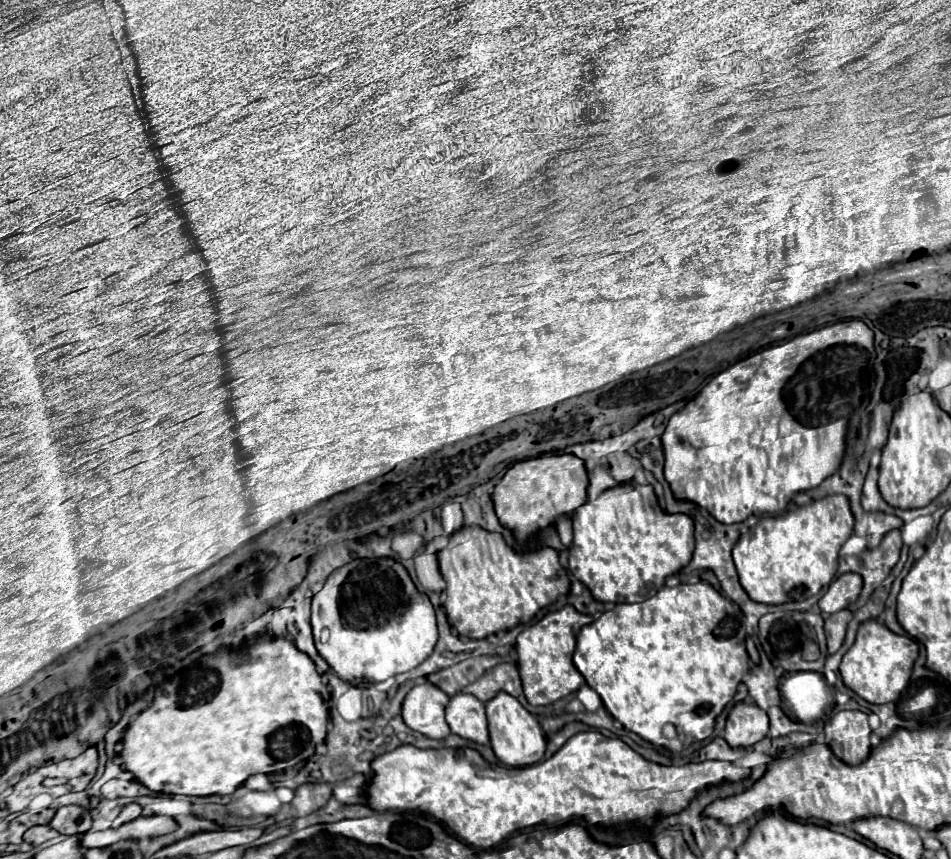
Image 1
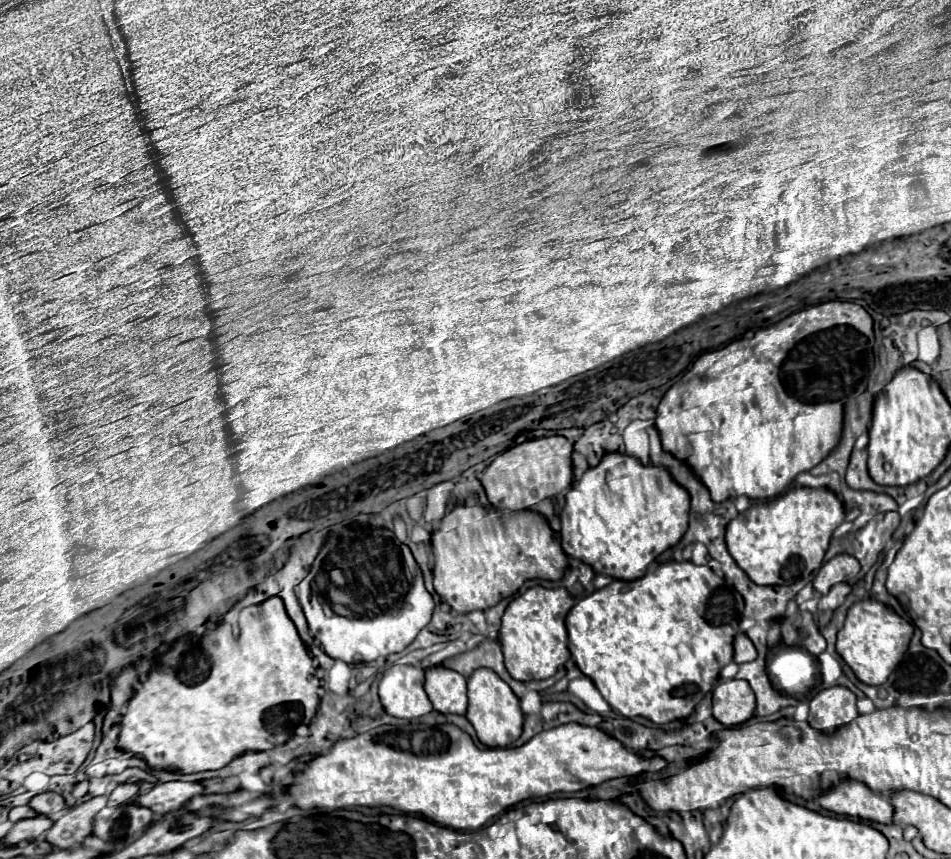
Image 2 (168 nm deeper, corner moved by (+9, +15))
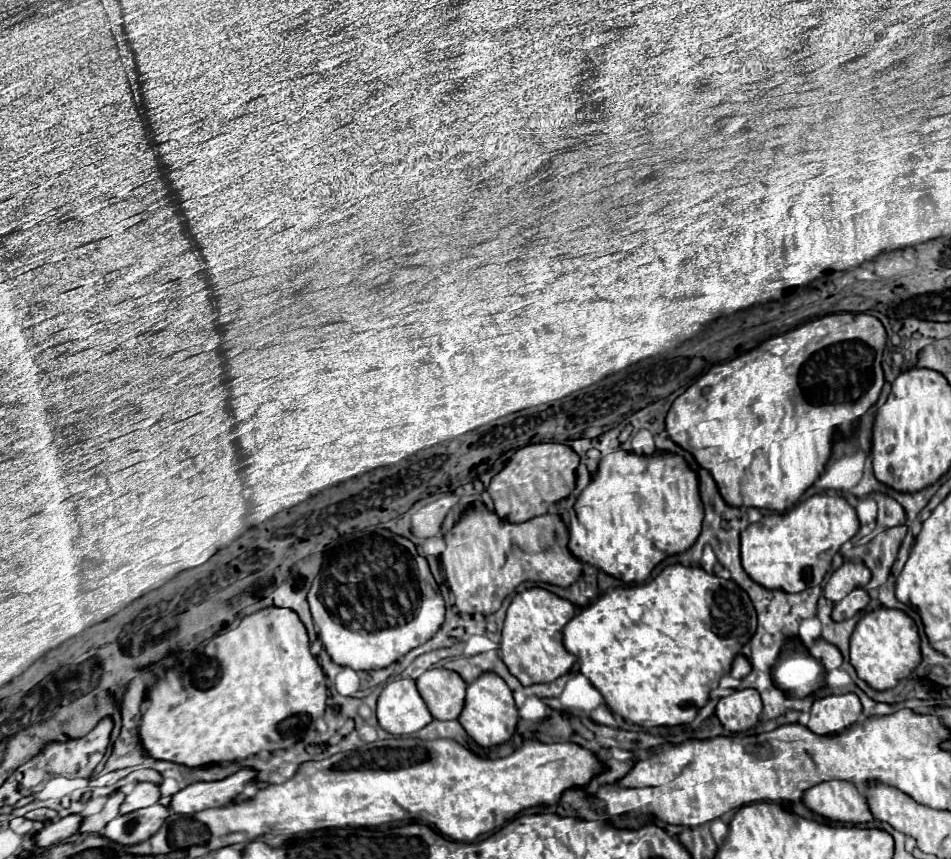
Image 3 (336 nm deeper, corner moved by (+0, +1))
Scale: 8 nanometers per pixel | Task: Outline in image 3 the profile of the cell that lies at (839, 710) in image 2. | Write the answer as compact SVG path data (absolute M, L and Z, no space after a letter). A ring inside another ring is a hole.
M852 692L816 698L810 708L808 728L816 734L840 734L852 726L860 714L862 704Z

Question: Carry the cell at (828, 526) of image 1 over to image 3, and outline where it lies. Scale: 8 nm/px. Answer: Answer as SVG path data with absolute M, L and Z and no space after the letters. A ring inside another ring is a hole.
M814 494L792 510L768 514L758 524L750 524L742 532L742 566L746 574L764 588L802 592L822 582L832 556L858 532L858 528L856 510L844 496Z

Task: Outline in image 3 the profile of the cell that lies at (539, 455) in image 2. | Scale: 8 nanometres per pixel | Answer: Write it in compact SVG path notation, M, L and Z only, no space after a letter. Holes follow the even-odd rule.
M558 442L528 444L524 448L518 448L488 486L496 514L514 524L546 514L552 504L572 494L578 462L578 454L570 446Z

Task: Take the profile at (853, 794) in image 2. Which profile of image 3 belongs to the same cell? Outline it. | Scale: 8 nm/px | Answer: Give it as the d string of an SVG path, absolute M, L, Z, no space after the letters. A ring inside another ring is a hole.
M844 780L820 782L808 788L802 800L806 808L830 820L854 822L854 824L872 820L864 796L858 792L858 788L852 782L844 782Z

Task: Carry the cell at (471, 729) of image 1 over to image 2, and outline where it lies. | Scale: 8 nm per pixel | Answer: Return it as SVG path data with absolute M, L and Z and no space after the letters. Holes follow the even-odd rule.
M435 666L425 670L425 692L433 702L433 708L441 714L467 714L467 680L465 676Z

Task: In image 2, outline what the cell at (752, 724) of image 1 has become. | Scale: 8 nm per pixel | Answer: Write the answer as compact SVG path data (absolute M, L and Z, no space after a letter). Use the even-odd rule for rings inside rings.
M745 680L719 682L713 690L713 718L723 726L739 726L755 714L755 694Z

